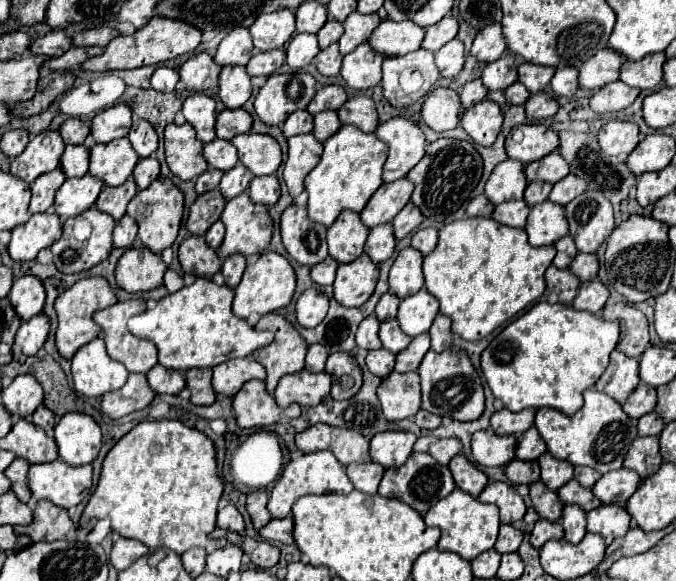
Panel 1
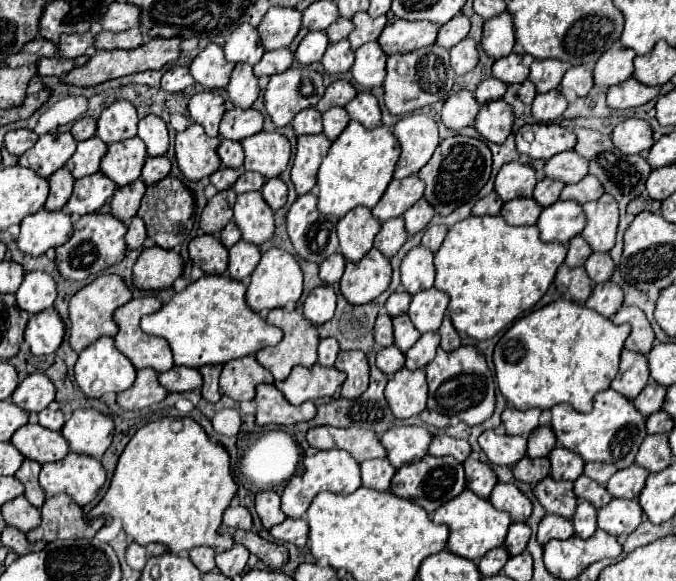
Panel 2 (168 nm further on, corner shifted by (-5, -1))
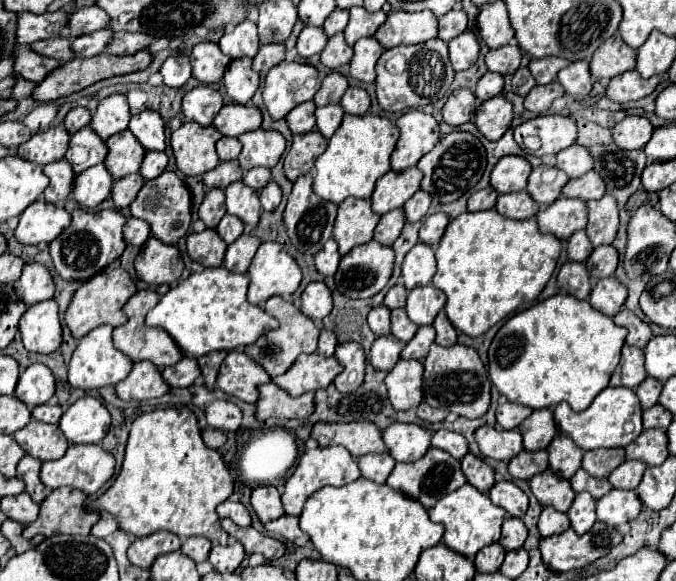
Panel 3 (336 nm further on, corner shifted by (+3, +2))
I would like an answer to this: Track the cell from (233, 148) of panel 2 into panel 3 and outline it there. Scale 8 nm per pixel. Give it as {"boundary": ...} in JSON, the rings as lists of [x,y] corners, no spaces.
{"boundary":[[[221,138],[219,142],[217,142],[217,154],[219,154],[219,160],[223,162],[223,160],[233,160],[233,158],[237,158],[239,156],[239,152],[241,152],[241,142],[237,140],[237,138]]]}

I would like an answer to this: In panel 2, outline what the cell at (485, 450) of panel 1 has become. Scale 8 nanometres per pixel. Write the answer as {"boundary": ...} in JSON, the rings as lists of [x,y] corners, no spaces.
{"boundary":[[[485,431],[479,437],[479,445],[491,463],[511,467],[525,457],[527,439],[521,435],[511,437],[511,435],[499,435],[495,431]]]}

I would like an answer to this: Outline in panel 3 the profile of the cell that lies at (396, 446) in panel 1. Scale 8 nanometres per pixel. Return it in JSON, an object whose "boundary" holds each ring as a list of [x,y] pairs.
{"boundary":[[[395,422],[383,432],[383,440],[397,462],[419,460],[431,448],[433,432],[419,424]]]}

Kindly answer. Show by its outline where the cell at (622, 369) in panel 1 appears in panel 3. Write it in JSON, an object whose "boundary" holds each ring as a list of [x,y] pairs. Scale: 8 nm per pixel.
{"boundary":[[[623,346],[621,362],[611,376],[611,386],[637,388],[647,378],[647,372],[645,372],[643,364],[645,364],[645,356],[643,356],[641,348]]]}

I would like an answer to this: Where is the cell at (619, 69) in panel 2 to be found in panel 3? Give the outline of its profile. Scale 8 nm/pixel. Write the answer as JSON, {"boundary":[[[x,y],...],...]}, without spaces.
{"boundary":[[[611,36],[593,54],[589,66],[595,80],[611,80],[635,68],[637,52],[623,42],[621,36]]]}

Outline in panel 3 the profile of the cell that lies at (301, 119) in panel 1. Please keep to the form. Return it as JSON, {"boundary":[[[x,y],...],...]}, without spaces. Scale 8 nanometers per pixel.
{"boundary":[[[311,100],[299,104],[285,116],[285,120],[293,134],[305,134],[313,130],[315,128],[315,104]]]}

